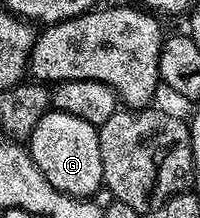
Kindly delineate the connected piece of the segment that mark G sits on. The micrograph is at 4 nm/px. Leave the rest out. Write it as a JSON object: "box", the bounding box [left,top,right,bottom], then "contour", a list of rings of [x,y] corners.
{"box":[29,111,103,198],"contour":[[[48,111],[31,133],[29,152],[47,182],[57,191],[68,193],[70,197],[94,198],[94,193],[103,185],[99,130],[85,123],[85,119],[77,119],[77,115]]]}

